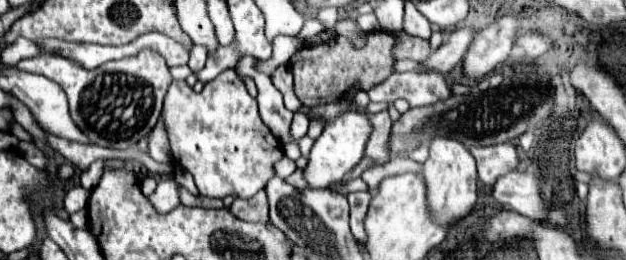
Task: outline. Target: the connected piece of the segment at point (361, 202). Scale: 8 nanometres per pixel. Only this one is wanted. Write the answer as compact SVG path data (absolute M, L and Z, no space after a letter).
M360 191L360 193L350 193L348 195L348 203L350 203L350 229L352 235L360 241L366 241L366 231L364 231L364 219L368 213L368 205L370 205L372 195L368 191Z

